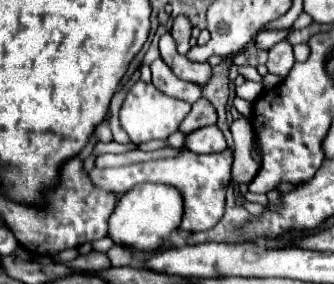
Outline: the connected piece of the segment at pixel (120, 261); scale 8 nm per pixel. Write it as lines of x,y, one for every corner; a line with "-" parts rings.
112,246
108,250
108,258
112,266
130,266
132,264
132,250
126,246

